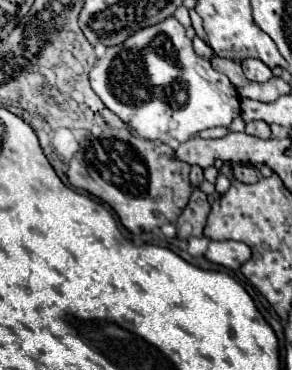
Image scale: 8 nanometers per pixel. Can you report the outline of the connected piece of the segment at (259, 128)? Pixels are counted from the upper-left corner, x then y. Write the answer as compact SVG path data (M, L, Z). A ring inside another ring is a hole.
M250 121L246 123L246 133L260 137L260 139L268 139L270 137L270 127L264 121Z

